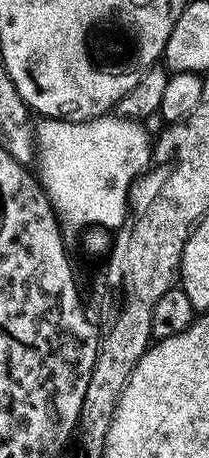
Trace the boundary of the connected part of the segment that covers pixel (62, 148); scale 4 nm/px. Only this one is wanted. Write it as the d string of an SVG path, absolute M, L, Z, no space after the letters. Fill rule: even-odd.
M117 114L77 121L43 118L36 125L36 139L37 158L39 162L43 162L45 191L51 197L56 213L64 221L72 220L78 226L94 226L106 230L124 227L129 216L131 186L153 160L153 140L147 135L146 127L142 123L125 120Z

